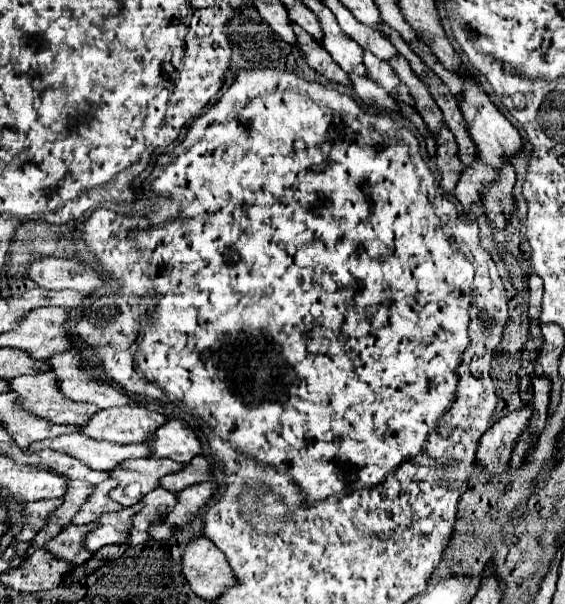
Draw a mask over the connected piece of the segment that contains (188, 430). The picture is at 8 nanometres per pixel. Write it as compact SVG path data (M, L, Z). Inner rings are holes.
M170 419L166 425L162 425L150 445L154 449L154 457L170 457L180 463L190 463L192 457L200 455L202 451L202 443L194 429L180 419Z

